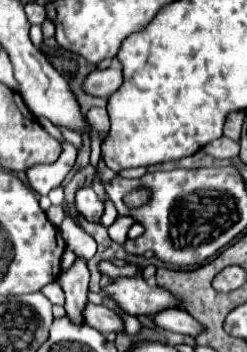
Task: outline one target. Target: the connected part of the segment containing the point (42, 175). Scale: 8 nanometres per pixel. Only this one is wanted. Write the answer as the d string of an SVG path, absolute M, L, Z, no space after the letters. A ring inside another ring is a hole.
M62 143L62 153L60 159L56 163L50 165L34 165L26 169L26 177L28 177L28 185L38 193L38 195L48 195L50 189L58 187L66 173L72 169L74 161L76 161L76 147L72 143Z

